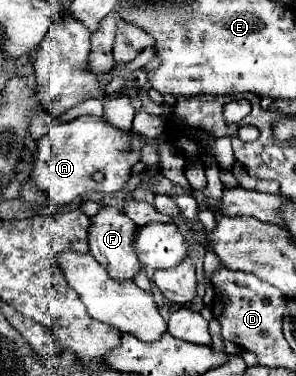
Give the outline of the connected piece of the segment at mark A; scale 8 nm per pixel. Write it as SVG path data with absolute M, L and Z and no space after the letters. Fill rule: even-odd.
M81 116L71 122L53 124L47 136L36 145L35 164L31 180L37 190L45 192L55 206L67 206L87 192L115 194L125 188L133 164L139 162L143 142L131 138L129 132L107 124L103 118ZM101 172L103 182L95 182L93 174Z

